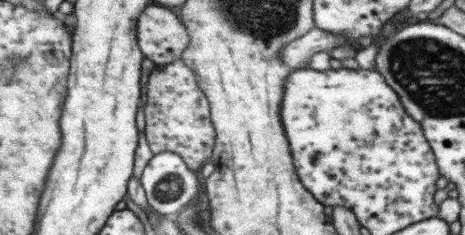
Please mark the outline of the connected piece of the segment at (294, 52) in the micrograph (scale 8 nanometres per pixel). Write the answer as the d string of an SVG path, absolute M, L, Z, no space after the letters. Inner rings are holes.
M313 28L295 41L287 42L279 50L279 60L294 70L307 68L310 56L314 56L316 52L328 51L346 42L348 40L345 36Z

